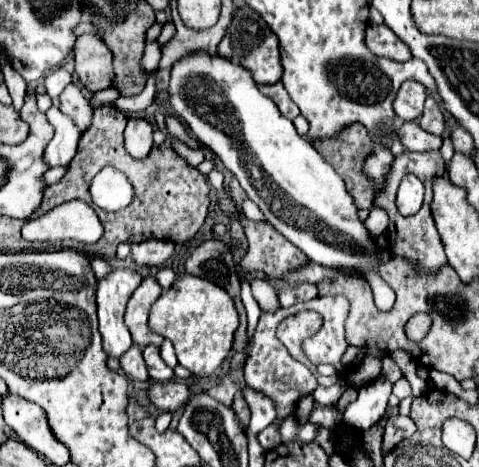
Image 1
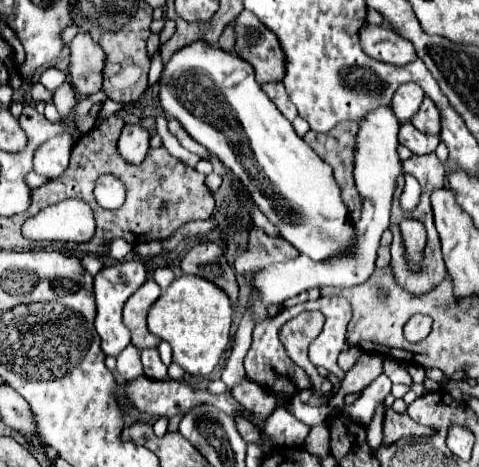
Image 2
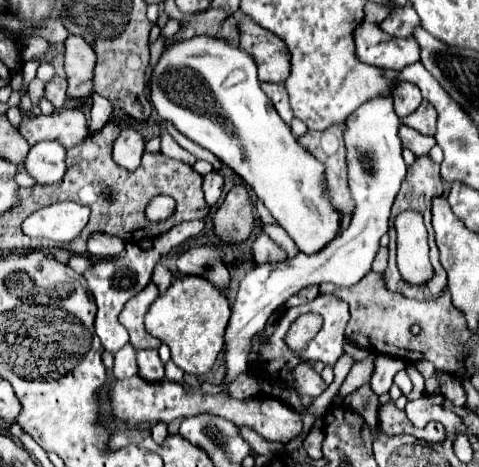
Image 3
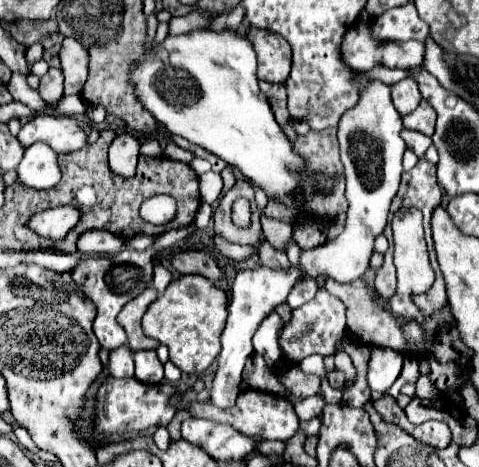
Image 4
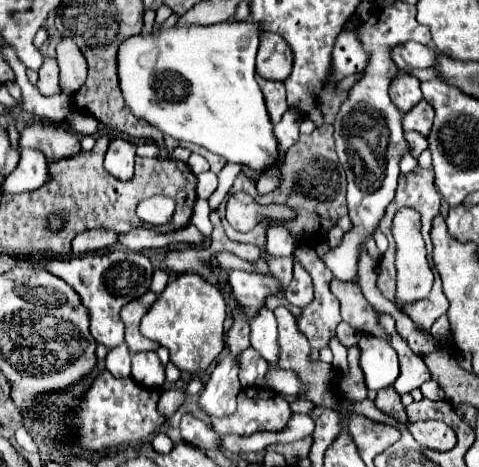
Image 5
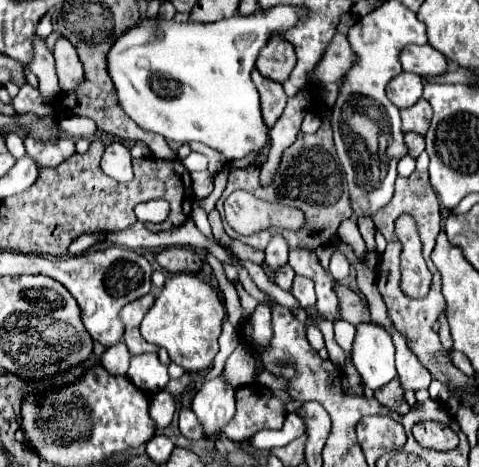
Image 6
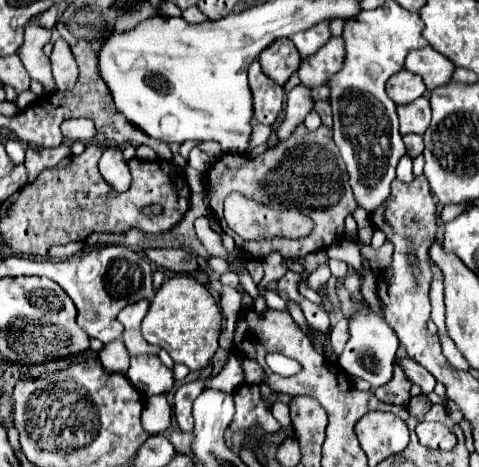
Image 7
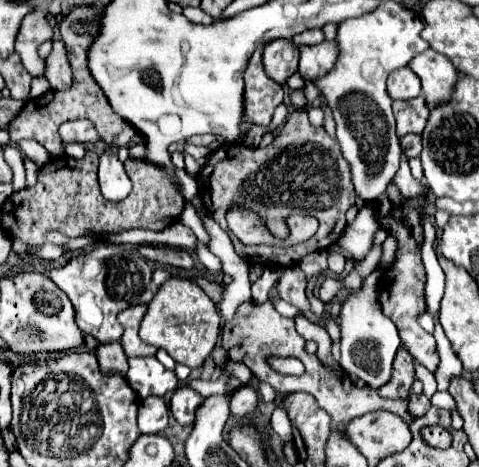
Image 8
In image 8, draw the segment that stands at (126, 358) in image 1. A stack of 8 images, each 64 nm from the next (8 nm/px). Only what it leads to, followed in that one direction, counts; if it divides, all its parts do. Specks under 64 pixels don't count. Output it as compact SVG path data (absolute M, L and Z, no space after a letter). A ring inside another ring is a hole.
M120 342L102 344L96 350L96 358L100 362L100 368L104 374L126 374L128 372L128 358L124 350L120 348Z

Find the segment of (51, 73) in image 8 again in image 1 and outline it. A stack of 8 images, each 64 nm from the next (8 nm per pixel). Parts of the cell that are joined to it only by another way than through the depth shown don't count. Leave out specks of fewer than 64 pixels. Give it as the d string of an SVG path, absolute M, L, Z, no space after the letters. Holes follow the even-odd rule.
M82 34L74 46L76 72L80 82L92 90L104 90L112 84L112 52L98 34Z

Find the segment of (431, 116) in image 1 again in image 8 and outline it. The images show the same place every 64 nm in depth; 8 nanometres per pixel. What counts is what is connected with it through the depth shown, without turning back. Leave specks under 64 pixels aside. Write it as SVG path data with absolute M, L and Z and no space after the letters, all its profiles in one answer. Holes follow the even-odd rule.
M418 96L414 100L396 100L394 102L394 116L396 116L396 130L398 130L398 136L406 136L406 134L422 134L426 122L428 122L428 116L430 116L430 110L428 106L424 104L424 98Z

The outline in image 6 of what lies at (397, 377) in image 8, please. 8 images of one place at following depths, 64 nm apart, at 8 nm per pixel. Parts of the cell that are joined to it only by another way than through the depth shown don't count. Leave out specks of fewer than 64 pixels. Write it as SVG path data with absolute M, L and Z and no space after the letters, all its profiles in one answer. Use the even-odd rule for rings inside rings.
M394 378L390 384L386 384L386 386L382 386L380 390L376 390L376 400L378 400L382 406L386 406L386 408L398 412L400 416L410 410L410 406L408 406L406 400L404 400L404 390L402 390L398 378Z

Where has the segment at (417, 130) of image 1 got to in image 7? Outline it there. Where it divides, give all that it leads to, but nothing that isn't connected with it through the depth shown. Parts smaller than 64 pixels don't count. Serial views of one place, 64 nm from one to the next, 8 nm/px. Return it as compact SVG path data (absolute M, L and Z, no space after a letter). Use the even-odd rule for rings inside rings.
M406 134L406 136L404 136L404 144L406 144L406 148L408 148L408 156L412 156L412 158L420 156L422 150L424 150L422 136L418 136L418 134Z

